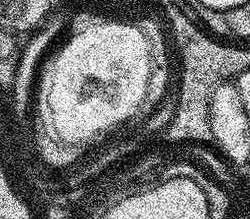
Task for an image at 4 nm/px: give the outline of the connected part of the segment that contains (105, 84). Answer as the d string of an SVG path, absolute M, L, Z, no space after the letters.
M98 18L95 21L85 20L81 22L81 25L66 38L65 45L63 45L57 53L54 51L52 54L44 57L43 63L40 65L39 75L36 77L35 116L45 127L46 133L48 133L52 139L54 136L55 139L62 140L65 144L70 144L69 146L76 146L78 144L85 144L87 138L93 138L96 133L108 127L108 124L118 124L124 120L130 120L131 109L137 108L138 94L151 92L150 85L144 82L149 76L149 64L147 62L149 49L151 49L151 43L136 23L128 24L125 20L104 20L104 18Z

